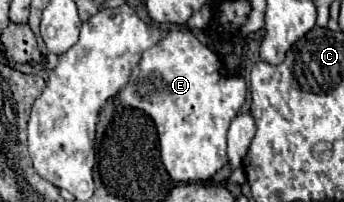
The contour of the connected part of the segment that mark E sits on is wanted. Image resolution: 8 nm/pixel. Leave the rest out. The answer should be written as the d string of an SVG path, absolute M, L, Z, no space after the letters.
M170 31L162 41L144 51L140 63L130 75L130 83L118 93L118 97L140 109L140 103L146 103L146 113L152 117L160 137L160 157L168 175L176 183L202 183L208 181L218 169L226 165L226 135L230 123L240 113L240 107L246 101L248 85L244 77L222 77L218 73L218 57L202 45L188 31Z

